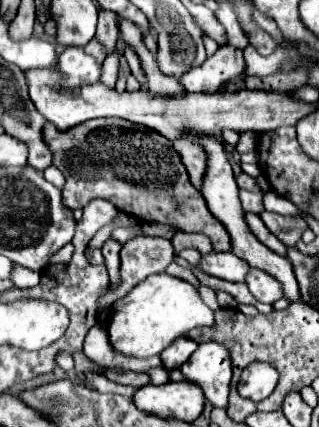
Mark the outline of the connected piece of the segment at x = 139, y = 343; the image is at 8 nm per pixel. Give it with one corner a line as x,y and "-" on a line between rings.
152,274
142,280
124,300
118,300
108,324
108,340
114,352
134,358
150,358
160,354
176,338
196,326
214,326
212,310
202,302
198,290
174,276

